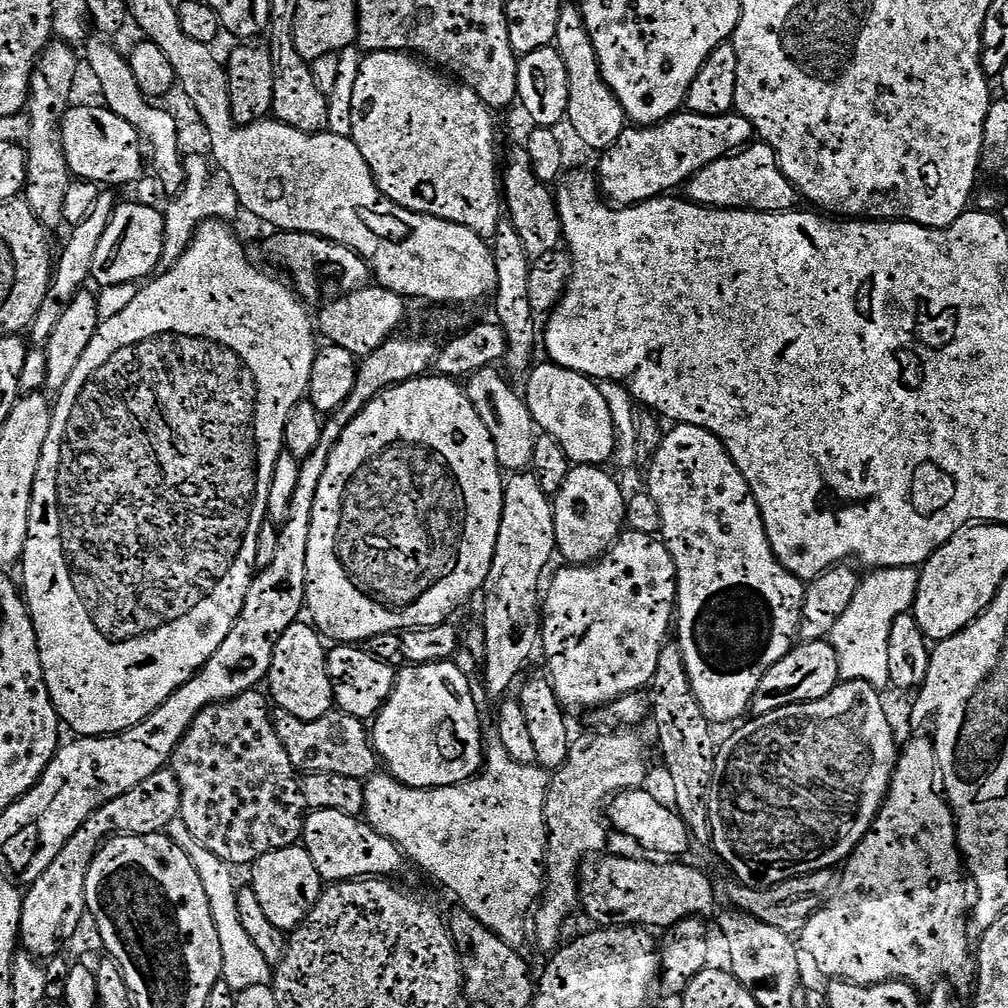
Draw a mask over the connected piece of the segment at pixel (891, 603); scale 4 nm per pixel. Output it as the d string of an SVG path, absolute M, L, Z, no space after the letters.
M904 574L896 593L888 592L881 598L880 604L864 605L863 591L856 592L850 602L845 615L838 618L830 633L830 643L840 659L840 674L844 680L864 680L867 684L879 685L882 680L882 638L888 635L888 624L864 624L864 615L880 616L885 612L888 618L901 616L903 612L911 609L913 600L916 599L916 586L920 581L919 575Z

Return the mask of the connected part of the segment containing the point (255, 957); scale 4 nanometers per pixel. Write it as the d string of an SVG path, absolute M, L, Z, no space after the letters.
M182 819L171 820L166 829L174 843L194 862L194 870L198 870L198 878L202 878L202 890L206 890L206 898L210 902L210 910L214 918L214 926L218 930L218 942L222 942L222 977L232 988L232 991L239 993L242 990L250 990L250 986L271 985L274 979L274 968L266 962L261 950L254 946L249 934L242 926L238 916L238 883L232 877L233 865L226 863L218 854L210 854L190 830L186 830L186 822Z

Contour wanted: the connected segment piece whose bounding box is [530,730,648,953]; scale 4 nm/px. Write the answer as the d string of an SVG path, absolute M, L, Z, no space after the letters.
M608 731L612 732L577 735L566 762L550 776L544 807L548 823L548 853L544 856L546 879L544 891L530 916L531 935L536 935L536 944L544 952L551 953L561 943L560 927L572 911L577 911L580 899L578 869L582 861L607 849L604 847L608 844L610 828L606 823L606 805L621 792L639 789L648 776L644 744L636 733L639 731Z

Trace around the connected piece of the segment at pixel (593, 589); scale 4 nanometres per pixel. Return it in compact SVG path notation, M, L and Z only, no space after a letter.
M625 530L620 533L616 543L600 557L594 564L582 564L579 566L564 566L564 569L552 580L552 585L547 585L542 596L542 656L548 659L548 672L552 682L552 688L556 691L561 705L568 704L600 704L609 702L624 696L627 692L639 692L647 689L654 678L654 670L658 670L658 654L662 654L664 645L670 636L670 629L674 624L676 611L676 563L670 554L668 545L659 535L633 532Z

